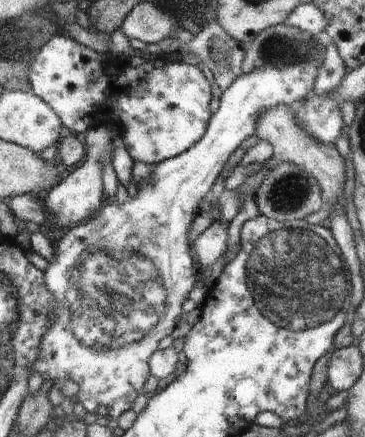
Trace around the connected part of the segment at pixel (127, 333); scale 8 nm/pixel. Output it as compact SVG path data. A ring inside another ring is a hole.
M317 41L317 46L315 46L315 48L313 48L313 50L311 50L311 52L309 52L309 54L307 54L307 58L305 58L305 60L299 60L299 62L291 62L291 64L279 64L279 66L273 66L273 64L265 64L265 66L261 66L261 68L257 68L257 70L253 70L253 72L249 72L249 73L243 73L243 74L241 74L241 76L239 76L239 78L235 78L235 80L233 80L233 84L231 84L231 86L229 86L229 88L226 88L226 89L225 89L225 90L224 90L224 91L222 91L222 92L219 92L219 97L220 97L220 100L219 100L219 108L217 108L217 112L215 112L215 113L214 113L214 114L212 114L212 115L211 115L211 118L210 118L210 119L209 119L209 122L208 122L208 125L207 125L207 130L206 130L206 131L205 131L205 134L203 134L203 136L202 136L202 137L201 137L201 140L199 140L199 142L197 142L197 144L194 144L194 145L193 145L193 146L191 146L191 148L189 148L189 150L186 150L186 151L185 151L185 152L182 152L182 153L181 153L181 154L178 154L178 155L177 155L177 156L174 156L174 157L173 157L173 158L170 158L170 159L167 159L167 160L164 160L164 161L161 161L161 162L160 162L160 163L156 163L156 164L155 164L155 168L153 168L153 170L151 170L151 176L149 176L149 178L147 178L147 180L145 180L145 182L143 182L143 184L141 184L141 186L138 186L138 191L137 191L137 194L136 194L136 196L135 196L135 197L134 197L134 198L132 198L132 197L131 197L131 198L129 198L129 200L127 200L127 202L123 202L123 204L118 204L118 203L117 203L117 202L116 202L116 201L113 201L113 202L112 202L112 203L111 203L111 202L108 202L108 203L107 203L107 204L105 204L105 206L103 206L103 210L102 210L102 211L101 211L101 212L99 212L99 214L98 214L98 215L97 215L97 216L93 216L93 218L90 218L90 219L89 219L89 220L87 220L87 221L86 221L86 222L83 222L83 224L79 224L79 225L75 225L75 228L71 228L71 230L69 230L69 231L67 231L67 232L66 232L66 233L64 233L64 234L63 234L63 238L61 238L61 240L55 240L55 246L56 246L56 253L55 253L55 262L48 262L48 263L49 263L49 264L47 264L47 268L45 268L45 272L46 272L46 286L47 286L47 290L49 290L49 292L51 292L51 294L53 294L53 298L55 298L55 300L57 300L57 310L55 310L55 318L53 318L53 326L52 326L52 327L51 327L51 328L49 328L49 330L47 330L47 334L46 334L46 335L45 335L45 336L43 336L43 338L42 338L42 342L41 342L41 345L40 345L40 346L39 346L39 354L38 354L38 355L37 355L37 358L35 358L35 364L31 364L31 372L37 372L37 374L41 374L41 376L43 376L43 378L44 378L44 379L45 379L45 380L53 380L53 381L55 381L55 380L61 380L61 378L66 378L66 379L67 379L67 380L73 380L73 382L75 382L75 384L77 384L77 386L79 386L79 390L77 390L77 398L79 398L79 402L81 402L81 404L83 404L83 406L84 406L84 407L85 407L85 410L87 410L87 412L94 412L94 413L97 413L97 410L98 410L98 408L99 408L99 406L103 406L103 407L105 407L105 408L107 408L107 409L108 409L108 410L109 410L109 413L108 413L108 418L111 418L111 417L113 417L113 418L119 418L119 417L120 417L120 416L121 416L121 415L122 415L122 414L123 414L123 412L125 412L125 411L126 411L126 410L129 410L129 409L131 409L131 407L132 407L132 406L133 406L133 404L135 404L135 400L139 400L139 395L140 395L140 394L145 394L145 393L144 393L144 392L143 392L143 386L145 386L145 382L147 382L147 378L149 378L149 376L151 376L151 375L152 375L152 374L151 374L151 373L150 373L150 370L149 370L149 358L150 358L150 356L151 356L151 354L153 354L153 352L155 352L155 350L157 350L157 344L159 344L159 342L161 342L161 340L163 340L163 338L165 338L165 336L169 336L169 334L171 334L171 332L173 332L173 330L175 330L175 328L176 328L176 326L177 326L177 324L178 324L178 322L179 322L179 321L180 321L180 320L181 320L181 319L182 319L182 318L183 318L183 317L184 317L184 315L183 315L183 312L182 312L182 310L181 310L181 306L183 306L183 302L185 302L185 300L187 300L187 299L188 299L188 296L189 296L189 292L191 292L191 290L192 290L192 289L193 289L193 288L194 288L194 287L193 287L193 286L195 286L195 273L196 273L196 269L195 269L195 267L193 267L193 258L192 258L192 257L191 257L191 250L189 250L189 247L190 247L190 244L189 244L189 236L187 236L187 234L189 234L189 226L191 226L191 222L193 222L193 218L194 218L194 216L195 216L195 214L197 214L197 213L198 213L198 212L199 212L199 209L198 209L198 206L199 206L199 202L201 202L201 200L202 200L202 199L203 199L203 198L204 198L204 196L205 196L205 194L207 194L207 192L209 192L209 189L210 189L210 188L211 188L211 186L213 186L213 183L214 183L214 182L215 182L215 180L217 180L217 178L219 178L219 175L220 175L220 173L221 173L221 172L222 172L222 170L223 170L223 168L225 168L225 164L227 164L227 160L229 160L229 156L231 156L231 154L233 154L233 152L235 152L235 150L237 150L237 148L239 148L239 146L241 146L241 142L243 142L243 140L245 140L245 139L246 139L246 138L247 138L247 137L248 137L248 136L253 136L253 134L255 134L255 126L257 126L257 120L259 120L259 116L261 116L261 114L263 114L263 112L267 112L267 110L271 110L271 108L275 108L275 106L290 106L290 107L291 107L291 106L295 106L295 105L296 105L296 104L299 104L299 103L300 103L300 102L301 102L301 101L303 101L303 100L304 100L304 99L305 99L305 98L306 98L306 96L307 96L307 94L312 94L312 93L313 93L313 89L314 89L314 88L315 88L315 78L317 78L317 70L319 70L319 66L321 66L321 62L323 62L323 54L325 54L325 46L323 46L323 45L322 45L322 44L321 44L321 43L319 43L319 42L318 42L318 41ZM81 300L93 300L93 302L99 302L99 304L107 304L107 306L109 306L109 308L105 308L105 306L93 306L93 308L95 308L95 312L97 312L97 316L95 316L95 312L93 312L93 308L89 308L89 306L85 306L85 310L87 310L87 312L83 312L83 318L81 318L81 308L79 308L79 304L89 304L89 302L81 302ZM109 300L141 300L141 304L143 304L143 300L161 300L161 302L163 302L163 306L165 306L165 300L167 300L167 308L164 308L164 310L163 310L163 316L159 316L159 322L157 322L157 324L155 324L155 328L151 328L151 332L147 332L147 336L145 336L145 332L143 332L143 330L139 330L139 328L133 328L133 326L129 326L129 316L127 316L127 314L123 314L123 312L119 312L119 310L117 310L117 308L113 308L113 306L111 306L111 302L109 302ZM101 314L105 314L105 316L119 316L119 318L121 318L121 320L123 320L123 322L121 322L121 324L123 324L123 326L119 326L119 328L109 328L109 326L107 326L107 328L105 328L105 326L103 326L103 330L101 330L101 332L97 332L97 334L99 334L99 336L97 336L97 334L95 334L95 338L97 338L97 340L91 340L91 338L93 338L93 330L91 330L91 328L89 328L89 322L91 322L91 320L95 320L95 318L97 318L97 320L99 320L99 318L101 318Z

